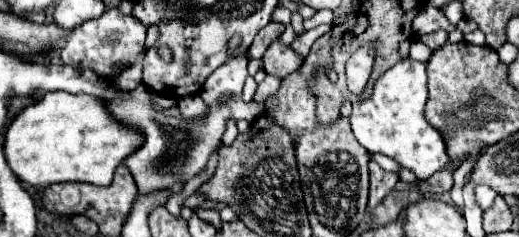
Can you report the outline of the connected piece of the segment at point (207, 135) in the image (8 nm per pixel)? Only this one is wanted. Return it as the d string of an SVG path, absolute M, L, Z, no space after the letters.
M240 53L230 61L226 61L224 65L220 65L208 77L208 81L202 87L202 99L208 105L208 115L202 121L184 121L182 117L166 117L158 113L158 109L152 105L154 93L144 85L138 85L134 91L130 91L132 95L130 99L116 97L108 101L108 109L118 121L144 131L144 145L124 161L124 165L132 171L140 193L172 189L174 183L192 179L206 167L210 153L218 147L218 143L222 143L226 121L230 117L234 117L236 121L238 119L254 121L258 115L262 115L264 103L256 101L244 103L240 99L242 85L248 77L248 61L250 61L248 53Z

